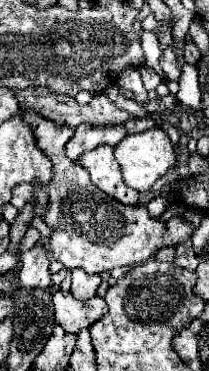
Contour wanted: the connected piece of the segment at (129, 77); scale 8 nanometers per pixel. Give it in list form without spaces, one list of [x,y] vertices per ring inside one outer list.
[[[127,68],[127,70],[119,76],[117,84],[119,84],[121,88],[129,90],[131,96],[135,98],[135,102],[137,102],[139,106],[145,106],[145,104],[149,102],[149,98],[147,98],[147,90],[145,90],[145,86],[143,86],[143,82],[141,82],[139,68]]]

